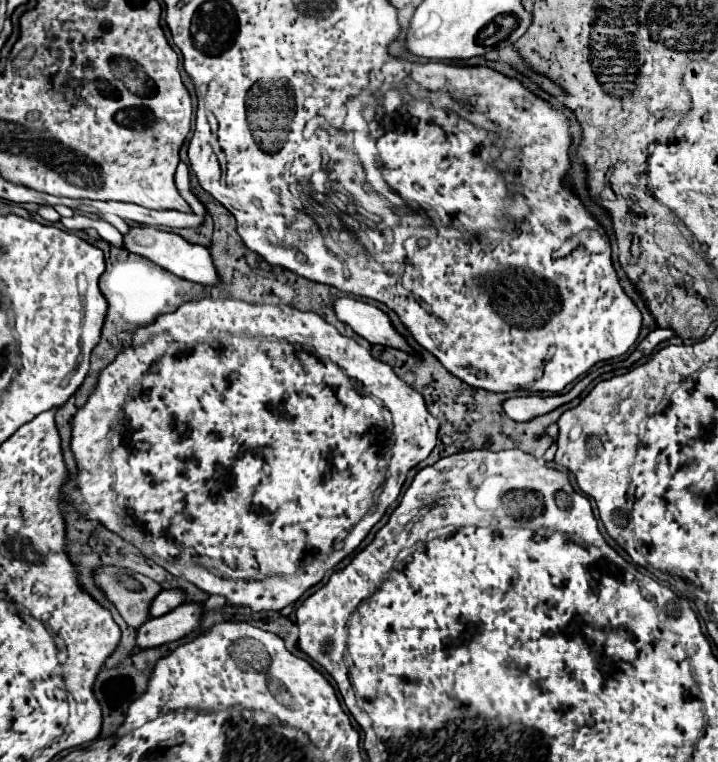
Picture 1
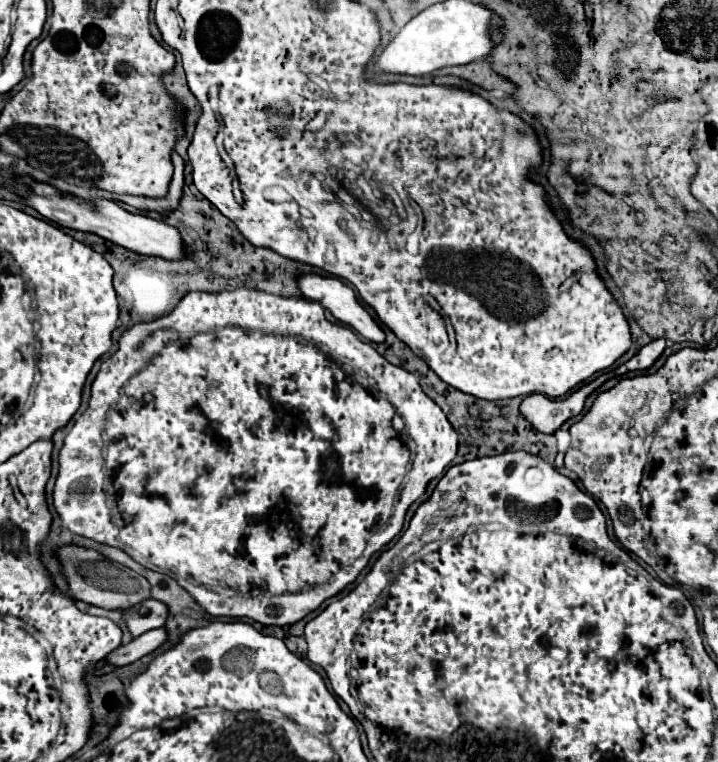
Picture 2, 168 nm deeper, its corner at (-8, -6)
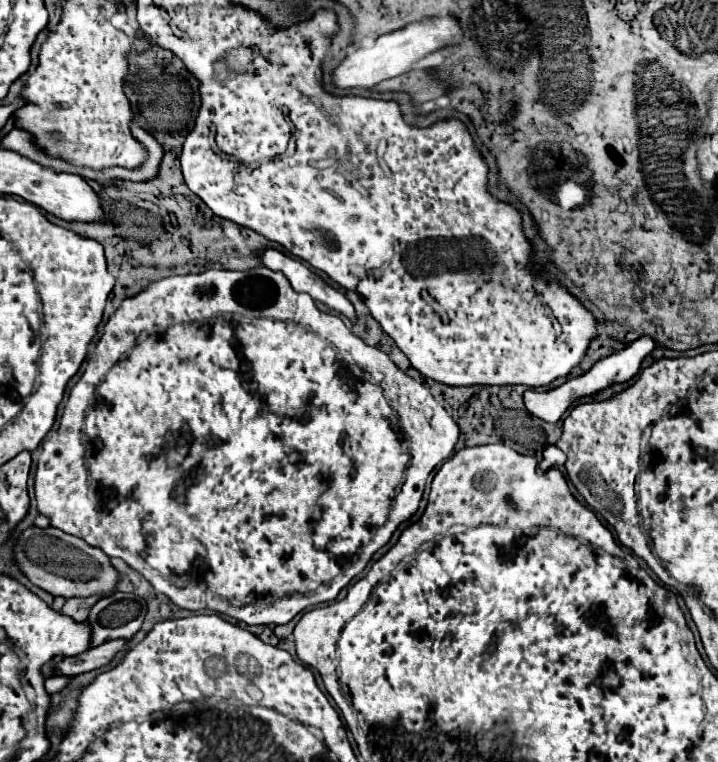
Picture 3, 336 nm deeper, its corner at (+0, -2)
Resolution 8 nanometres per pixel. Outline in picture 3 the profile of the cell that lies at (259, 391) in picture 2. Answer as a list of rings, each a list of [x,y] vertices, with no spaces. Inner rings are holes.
[[[265,266],[245,272],[205,270],[151,282],[139,294],[125,298],[107,320],[103,336],[89,354],[83,376],[69,392],[57,434],[49,434],[41,446],[35,472],[35,500],[37,510],[51,520],[51,526],[85,540],[89,546],[103,550],[109,558],[121,558],[179,608],[209,608],[245,624],[285,624],[307,606],[335,600],[337,594],[363,572],[371,556],[417,512],[429,474],[437,464],[453,456],[457,438],[459,426],[419,380],[399,370],[385,352],[367,346],[339,316],[321,312],[309,294],[295,292],[283,274]],[[305,438],[315,444],[309,452],[303,452]],[[87,476],[97,482],[95,496],[87,490]]]

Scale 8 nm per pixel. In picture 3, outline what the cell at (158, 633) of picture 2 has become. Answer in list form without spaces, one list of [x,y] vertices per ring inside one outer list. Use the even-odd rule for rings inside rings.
[[[111,640],[111,642],[105,642],[105,644],[97,646],[97,648],[85,650],[83,654],[65,656],[59,664],[55,664],[53,672],[57,676],[77,676],[77,674],[83,674],[83,672],[101,668],[101,666],[109,664],[109,660],[119,650],[123,650],[123,646],[125,646],[125,640]]]

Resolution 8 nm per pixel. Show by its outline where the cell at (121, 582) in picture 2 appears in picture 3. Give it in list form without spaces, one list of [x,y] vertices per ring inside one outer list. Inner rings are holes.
[[[29,526],[27,530],[21,532],[21,538],[15,544],[23,544],[23,548],[13,546],[13,556],[21,572],[35,586],[53,596],[73,598],[73,596],[91,596],[91,594],[111,594],[119,582],[117,570],[111,566],[109,558],[101,550],[53,526],[45,530]]]

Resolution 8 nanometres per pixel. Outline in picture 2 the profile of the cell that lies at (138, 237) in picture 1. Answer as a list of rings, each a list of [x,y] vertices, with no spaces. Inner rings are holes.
[[[27,180],[27,184],[31,186],[31,192],[23,194],[27,204],[31,208],[35,208],[41,216],[45,216],[47,220],[51,220],[59,226],[93,232],[93,234],[97,234],[117,246],[123,246],[135,254],[141,254],[141,256],[155,256],[155,258],[163,258],[163,260],[183,260],[185,258],[185,246],[183,246],[183,238],[181,238],[179,230],[165,224],[163,220],[153,220],[143,214],[129,214],[119,204],[109,202],[109,200],[97,200],[97,204],[93,208],[83,206],[83,204],[77,204],[75,200],[71,200],[69,196],[61,194],[53,186],[35,184],[29,180]]]

